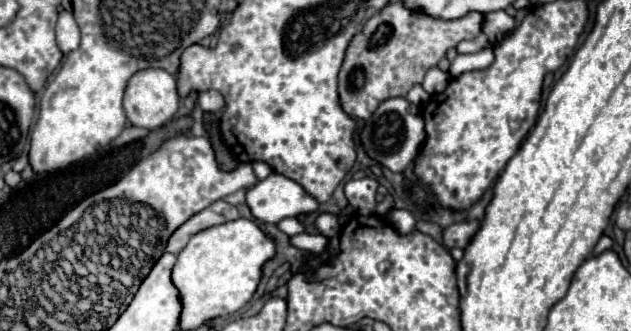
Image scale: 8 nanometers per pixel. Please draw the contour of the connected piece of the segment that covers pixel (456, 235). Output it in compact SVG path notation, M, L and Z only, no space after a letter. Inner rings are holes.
M466 220L452 224L444 230L444 244L446 248L466 248L470 238L478 232L482 220Z

